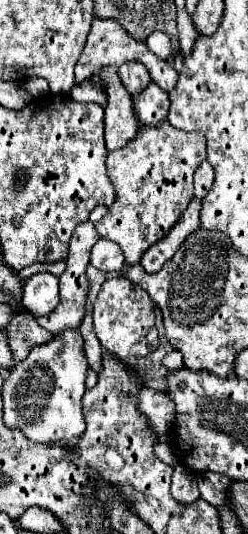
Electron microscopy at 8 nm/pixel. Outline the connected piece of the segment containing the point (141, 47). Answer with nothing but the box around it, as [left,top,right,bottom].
[76,17,176,91]

